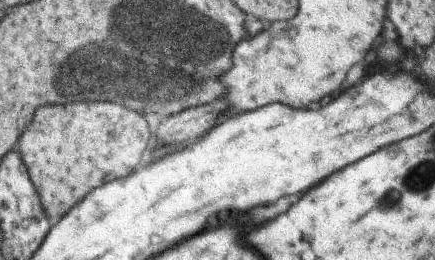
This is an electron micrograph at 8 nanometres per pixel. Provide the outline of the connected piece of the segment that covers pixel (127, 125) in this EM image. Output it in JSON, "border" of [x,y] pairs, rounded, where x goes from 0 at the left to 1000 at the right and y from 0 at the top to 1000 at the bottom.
{"border":[[[168,392],[168,400],[140,400],[140,408],[94,408],[85,423],[85,446],[76,477],[67,485],[67,508],[48,531],[44,577],[48,600],[67,646],[67,669],[76,677],[76,700],[85,723],[94,723],[94,762],[103,769],[103,808],[113,831],[122,831],[122,862],[131,838],[140,838],[149,815],[159,815],[168,792],[177,792],[209,731],[278,685],[301,677],[310,654],[320,654],[343,600],[343,562],[352,538],[356,500],[356,454],[343,438],[329,438],[320,423],[306,423],[287,400],[264,392]]]}

